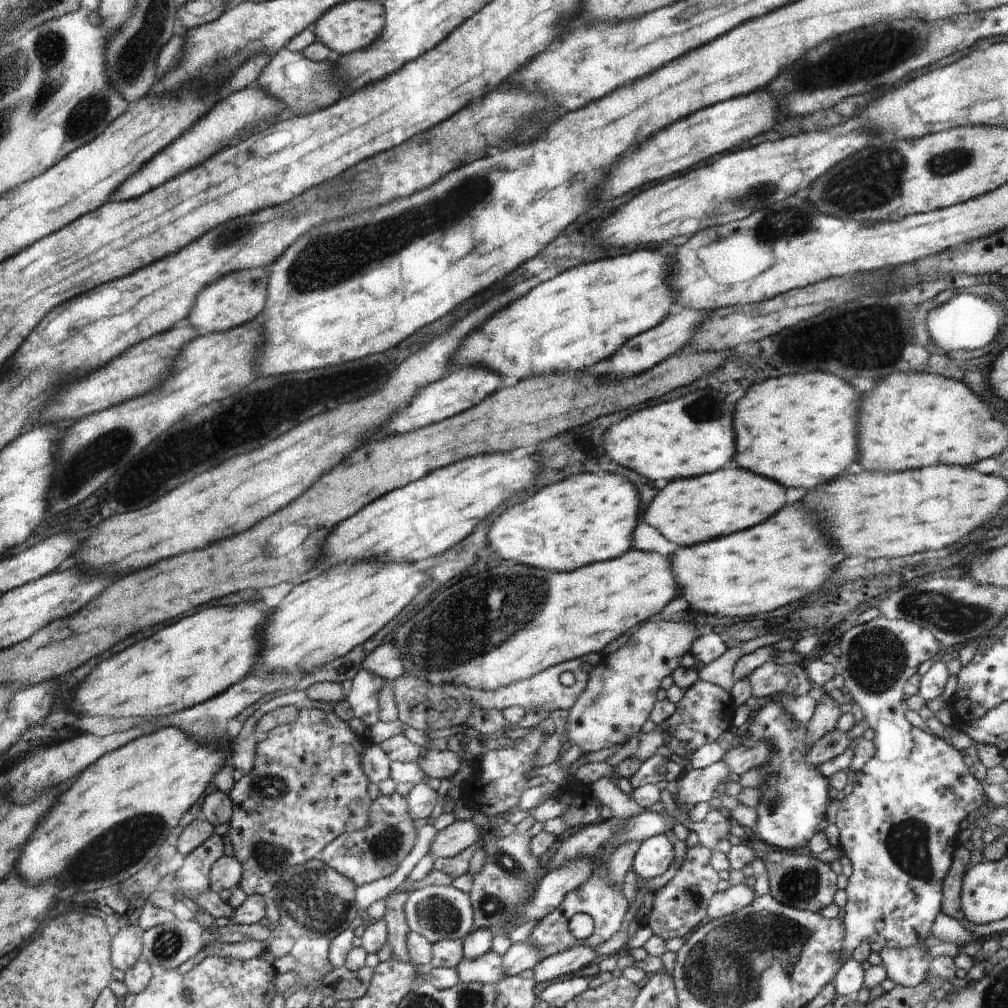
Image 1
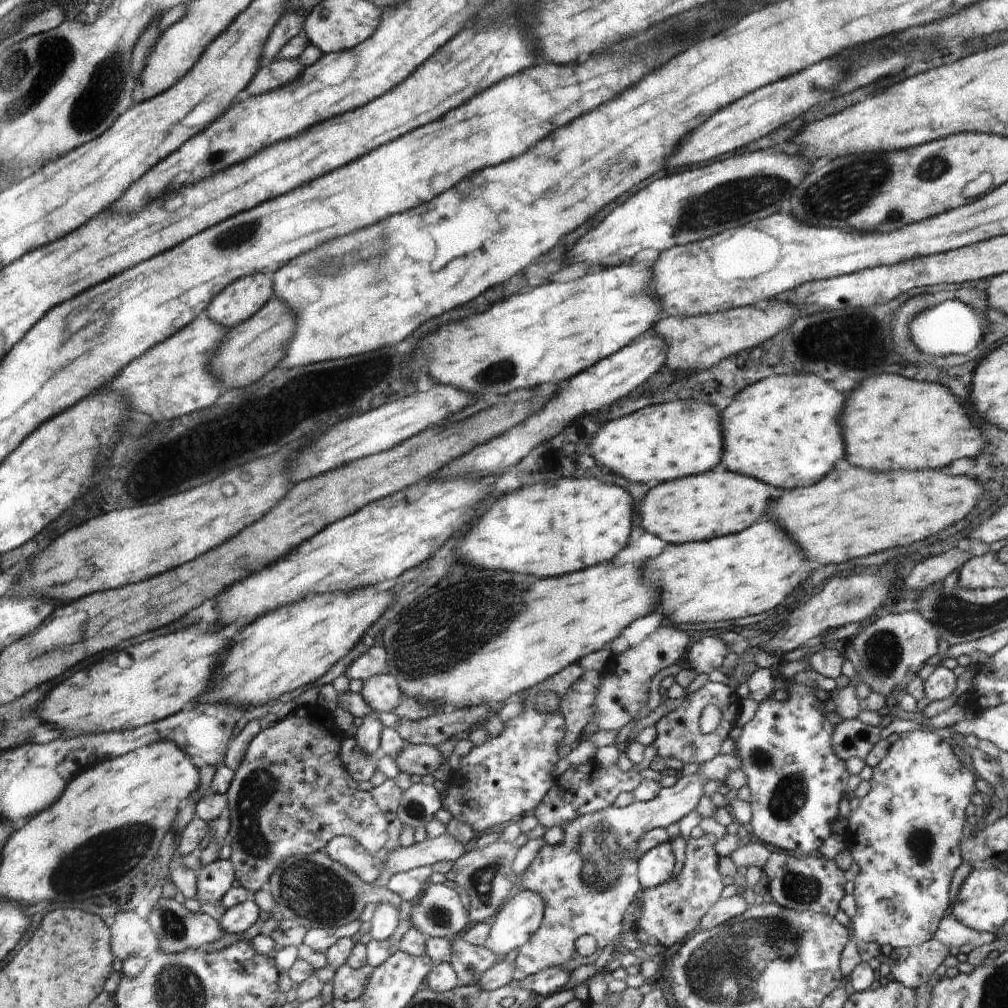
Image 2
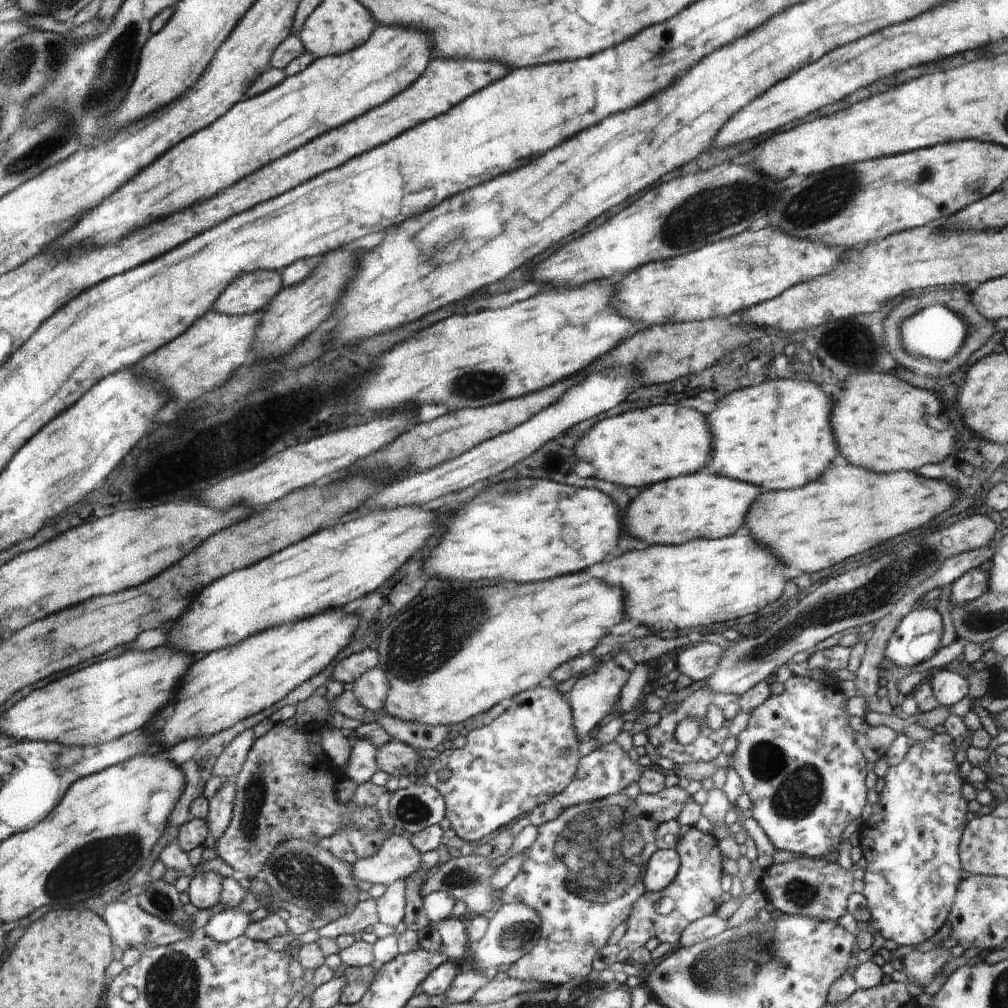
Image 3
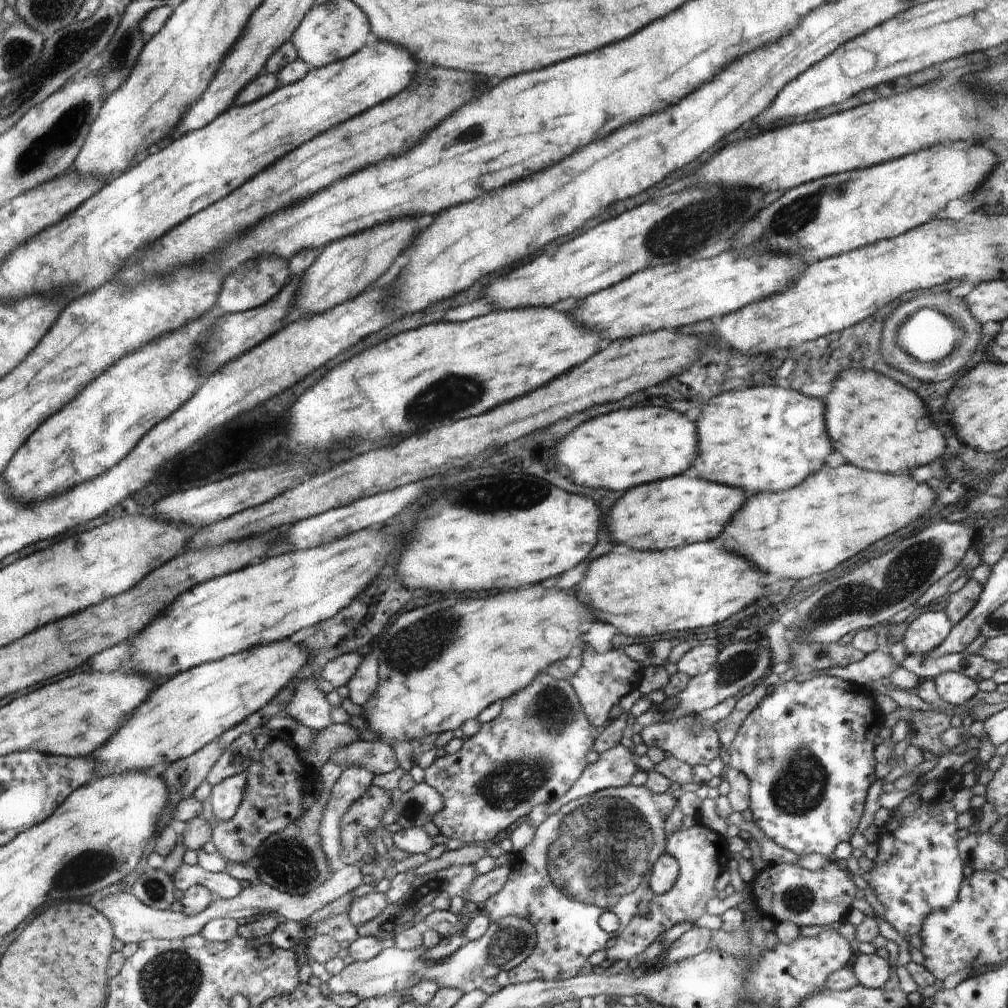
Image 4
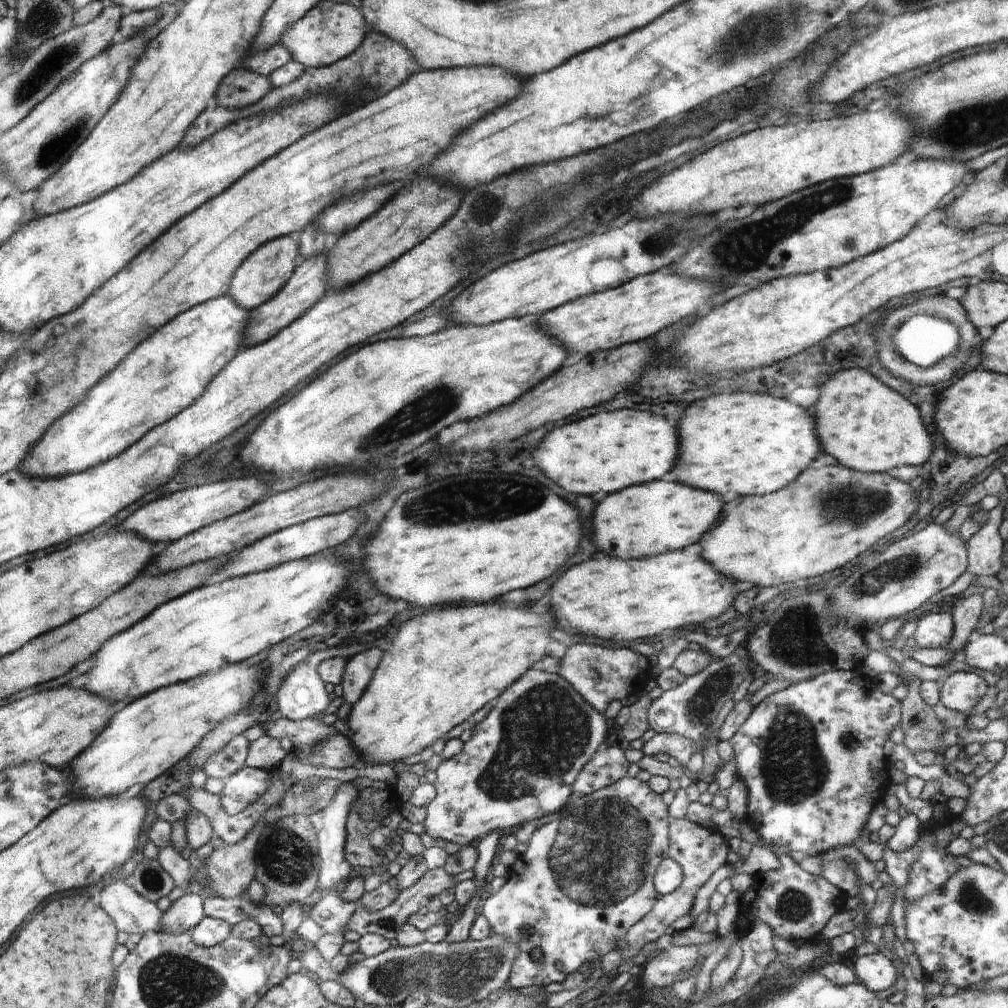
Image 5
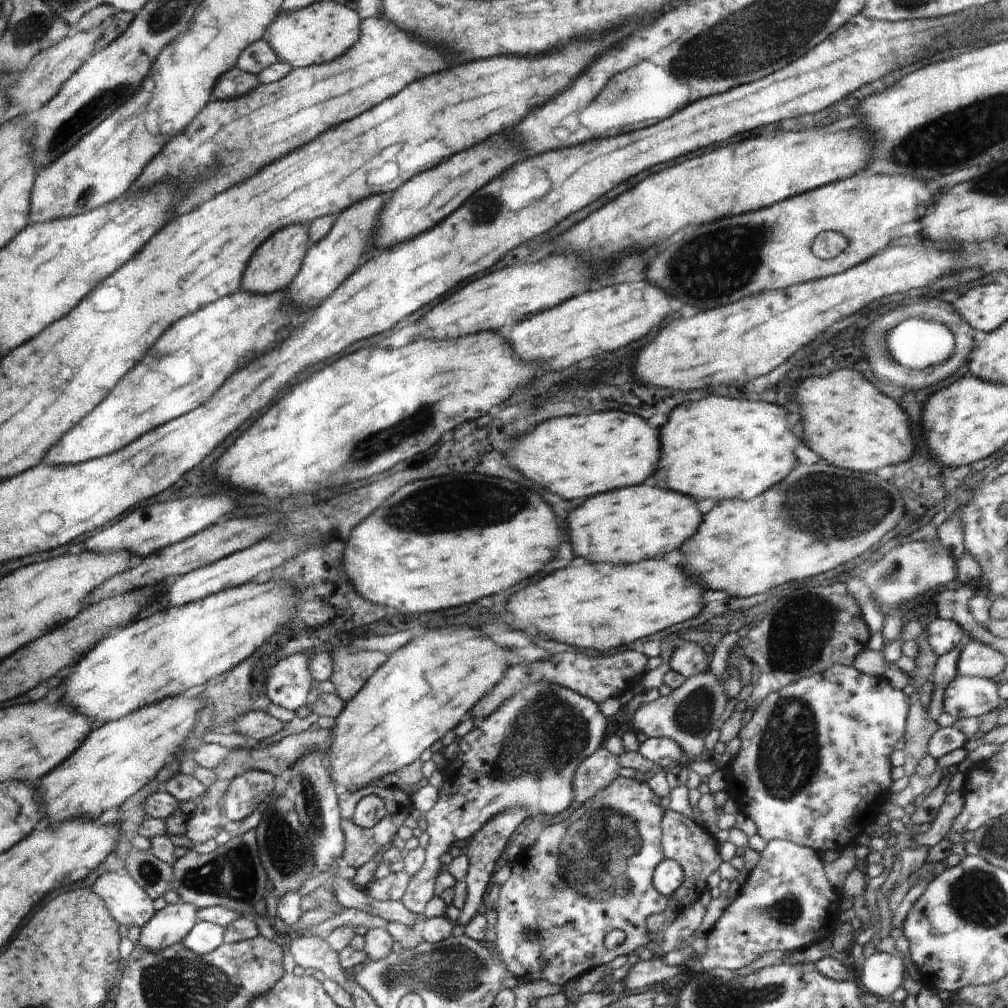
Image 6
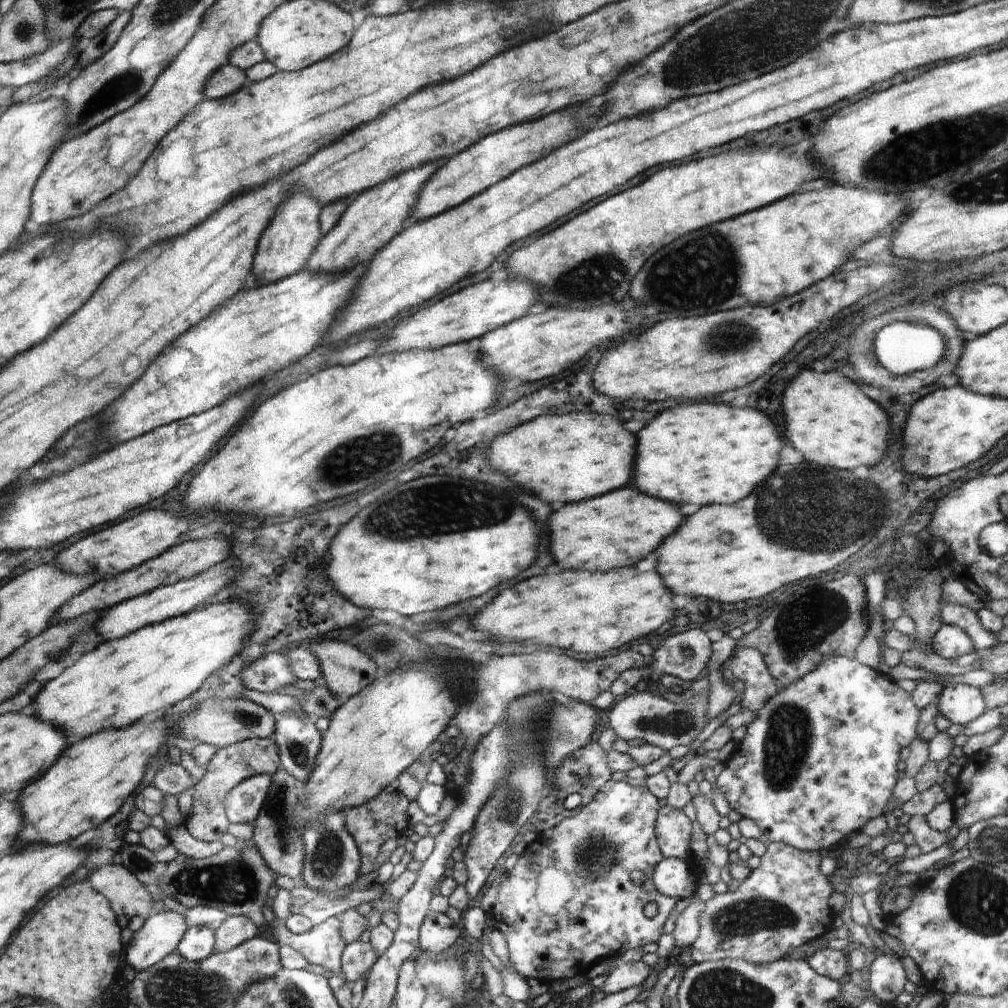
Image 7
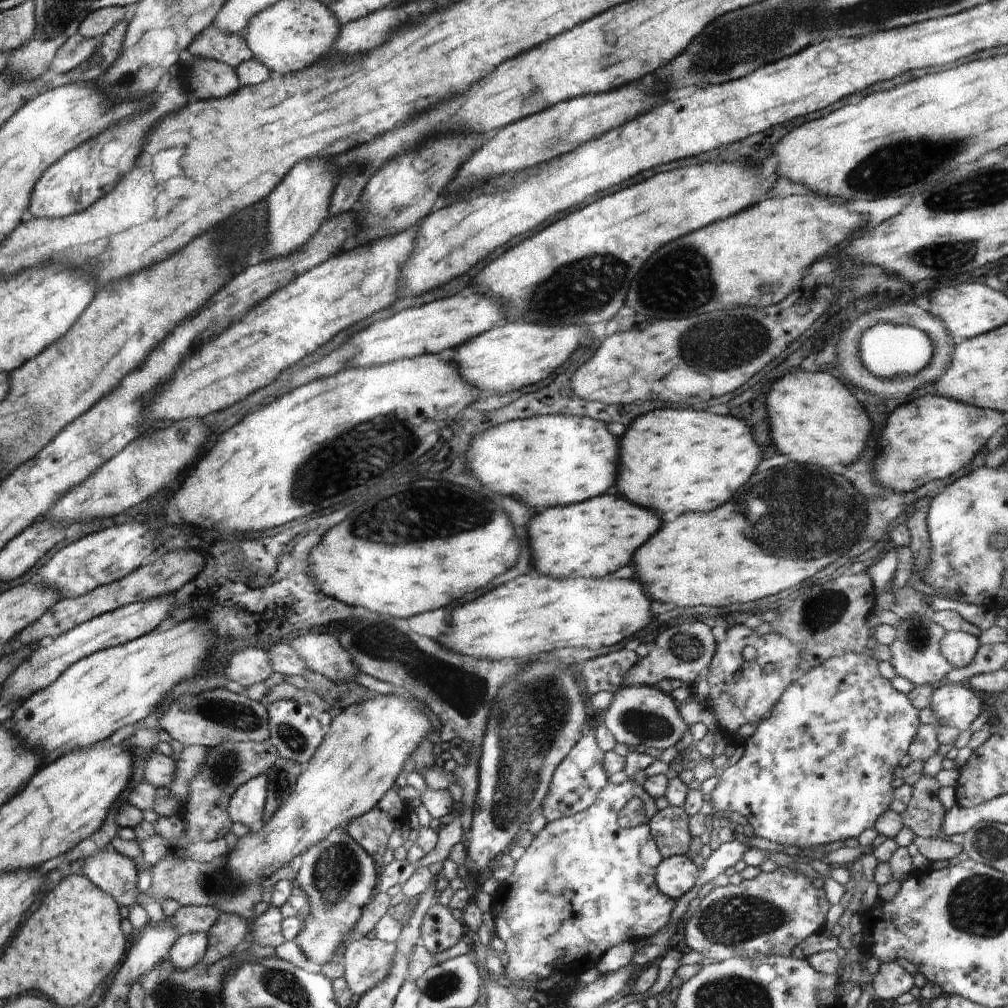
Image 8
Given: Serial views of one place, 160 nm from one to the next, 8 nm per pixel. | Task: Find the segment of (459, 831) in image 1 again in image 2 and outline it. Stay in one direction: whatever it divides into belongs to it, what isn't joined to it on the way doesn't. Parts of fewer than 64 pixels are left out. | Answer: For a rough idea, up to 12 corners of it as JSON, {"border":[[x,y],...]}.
{"border":[[445,833],[398,846],[384,871],[394,875],[442,860],[456,862],[464,845]]}

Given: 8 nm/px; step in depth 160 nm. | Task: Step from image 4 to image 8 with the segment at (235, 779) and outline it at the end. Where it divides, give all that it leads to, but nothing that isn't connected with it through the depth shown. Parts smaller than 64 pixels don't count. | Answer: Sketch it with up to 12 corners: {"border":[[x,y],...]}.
{"border":[[267,776],[251,778],[232,795],[230,818],[249,828],[262,821]]}

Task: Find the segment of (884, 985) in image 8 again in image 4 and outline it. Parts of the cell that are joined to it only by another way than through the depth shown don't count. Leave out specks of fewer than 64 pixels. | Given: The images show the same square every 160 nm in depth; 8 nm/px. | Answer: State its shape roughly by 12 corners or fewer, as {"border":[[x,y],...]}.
{"border":[[858,953],[851,961],[857,981],[881,989],[888,961],[877,953]]}

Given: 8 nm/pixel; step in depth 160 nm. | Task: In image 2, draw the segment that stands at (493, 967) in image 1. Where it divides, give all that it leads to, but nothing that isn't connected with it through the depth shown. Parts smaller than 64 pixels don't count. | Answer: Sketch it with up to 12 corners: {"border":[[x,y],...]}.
{"border":[[451,938],[458,986],[476,984],[496,963],[486,947]]}

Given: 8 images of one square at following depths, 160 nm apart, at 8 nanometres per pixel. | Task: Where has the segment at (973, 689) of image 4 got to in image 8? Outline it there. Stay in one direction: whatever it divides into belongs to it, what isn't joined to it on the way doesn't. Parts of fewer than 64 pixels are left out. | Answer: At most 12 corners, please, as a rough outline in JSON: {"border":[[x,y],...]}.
{"border":[[966,684],[936,685],[930,706],[940,725],[968,731],[984,712]]}

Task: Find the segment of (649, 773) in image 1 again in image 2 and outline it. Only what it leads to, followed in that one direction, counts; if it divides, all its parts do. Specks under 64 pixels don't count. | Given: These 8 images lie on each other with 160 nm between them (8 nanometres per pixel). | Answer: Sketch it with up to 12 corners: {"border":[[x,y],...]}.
{"border":[[596,759],[560,772],[532,814],[545,830],[606,810],[642,780]]}

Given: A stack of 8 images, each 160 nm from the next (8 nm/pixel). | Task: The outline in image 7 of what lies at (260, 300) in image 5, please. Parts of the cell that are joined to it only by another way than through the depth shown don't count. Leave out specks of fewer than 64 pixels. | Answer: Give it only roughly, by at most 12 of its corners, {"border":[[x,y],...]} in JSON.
{"border":[[290,193],[261,234],[251,278],[306,268],[324,236],[320,201]]}

